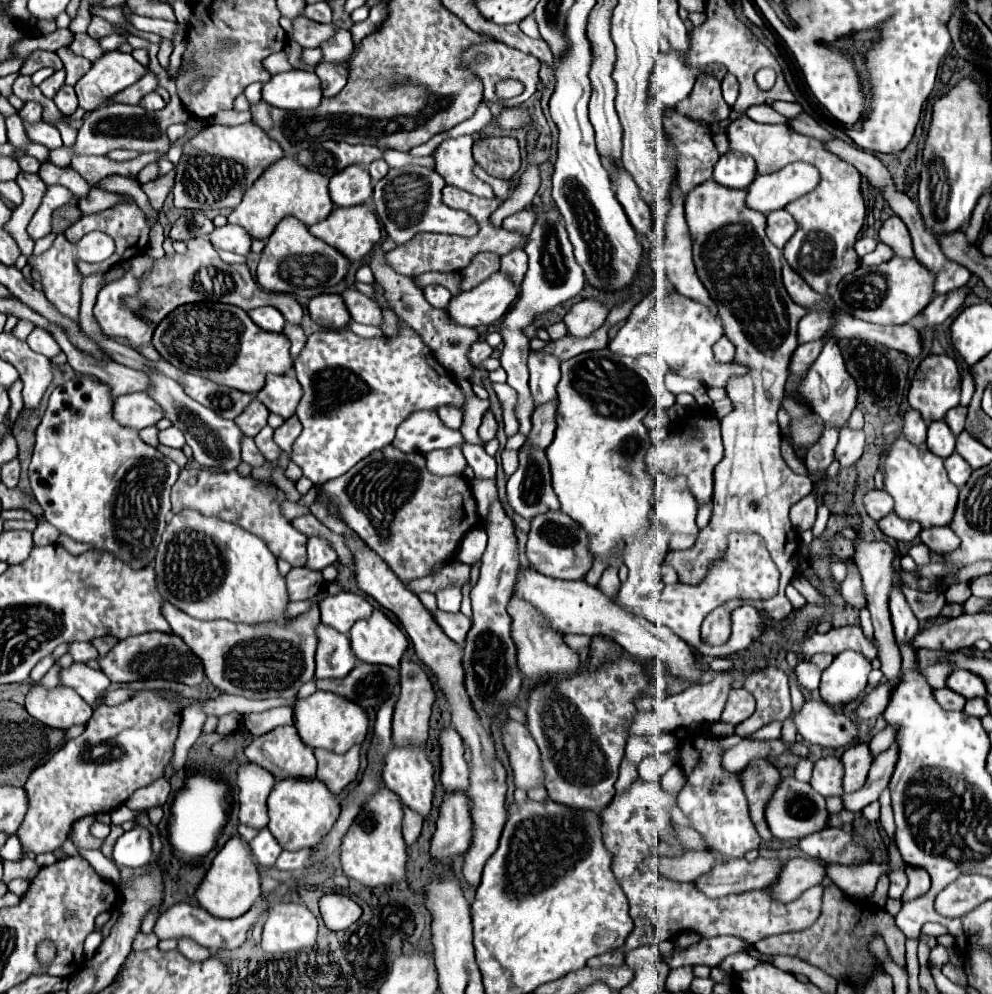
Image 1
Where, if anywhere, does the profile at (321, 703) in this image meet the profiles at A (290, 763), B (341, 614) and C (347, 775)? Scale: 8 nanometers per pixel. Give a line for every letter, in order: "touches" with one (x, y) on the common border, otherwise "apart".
A: touches (301, 738)
B: apart
C: touches (335, 752)

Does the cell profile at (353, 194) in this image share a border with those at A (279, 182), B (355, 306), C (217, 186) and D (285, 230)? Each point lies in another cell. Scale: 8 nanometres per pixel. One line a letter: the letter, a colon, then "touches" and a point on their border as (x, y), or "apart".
A: touches (329, 194)
B: apart
C: apart
D: apart

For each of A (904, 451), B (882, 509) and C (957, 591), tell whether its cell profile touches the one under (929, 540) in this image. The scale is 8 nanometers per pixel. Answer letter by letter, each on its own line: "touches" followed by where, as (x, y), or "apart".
A: touches (936, 525)
B: apart
C: apart

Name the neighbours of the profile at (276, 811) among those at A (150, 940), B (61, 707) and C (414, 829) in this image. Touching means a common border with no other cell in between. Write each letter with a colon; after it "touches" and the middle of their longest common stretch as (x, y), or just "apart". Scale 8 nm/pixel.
A: apart
B: apart
C: apart

